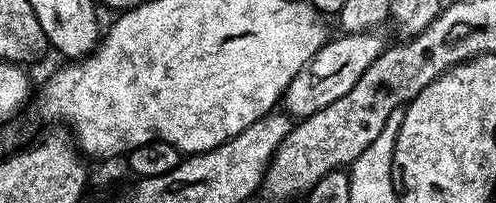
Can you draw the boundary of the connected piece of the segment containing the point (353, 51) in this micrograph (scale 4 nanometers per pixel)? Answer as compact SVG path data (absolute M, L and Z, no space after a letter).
M377 31L345 33L326 41L305 64L303 71L299 71L299 75L295 75L295 79L285 88L284 112L293 119L310 117L315 115L315 111L323 111L323 107L335 103L335 99L343 99L343 95L347 95L347 91L351 91L351 87L363 79L363 71L367 71L367 67L371 67L371 63L375 63L375 59L379 59L386 49L387 41L381 35Z

